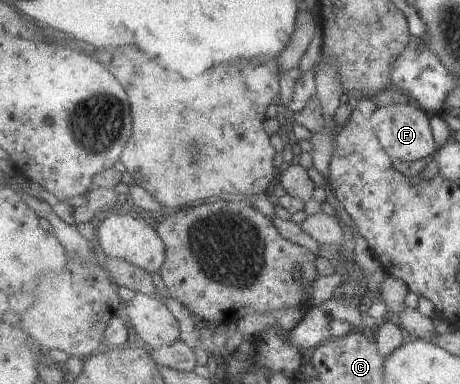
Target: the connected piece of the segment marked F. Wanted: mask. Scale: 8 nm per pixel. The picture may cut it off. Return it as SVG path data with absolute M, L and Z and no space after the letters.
M415 102L378 106L373 113L373 124L380 143L394 160L406 163L426 160L438 150L430 119L426 117L425 110Z

